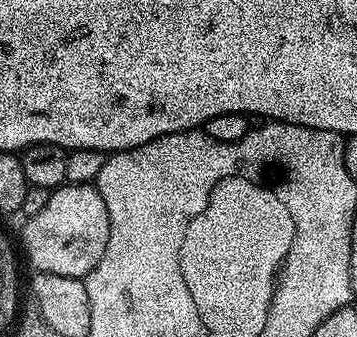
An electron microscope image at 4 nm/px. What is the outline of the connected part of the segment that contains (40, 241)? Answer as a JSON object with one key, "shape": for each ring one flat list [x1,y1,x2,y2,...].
{"shape":[[64,184,54,189,45,202,45,210,41,214,26,217,27,225,23,228,23,248,27,251,27,260,35,272,49,274,65,274,85,278,101,262,101,254,105,254,105,242,109,242,109,210,105,210,105,198,91,184]]}

